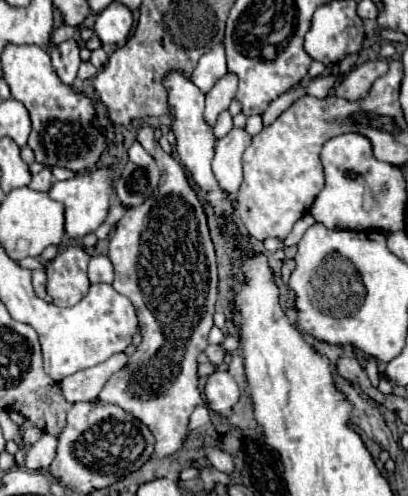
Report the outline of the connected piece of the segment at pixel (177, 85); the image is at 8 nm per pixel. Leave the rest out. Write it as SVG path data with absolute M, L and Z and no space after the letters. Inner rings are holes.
M172 72L168 74L166 78L166 88L170 90L168 94L168 102L174 110L174 124L172 124L172 130L176 134L176 152L180 156L180 162L190 170L192 178L196 180L196 184L202 188L202 190L208 190L208 200L210 204L214 206L216 214L222 214L222 216L232 216L232 206L230 202L226 202L226 194L222 194L222 190L218 190L218 182L212 174L212 168L210 168L210 160L214 156L214 134L212 130L206 126L204 122L204 94L188 80L184 78L182 74L178 72Z

